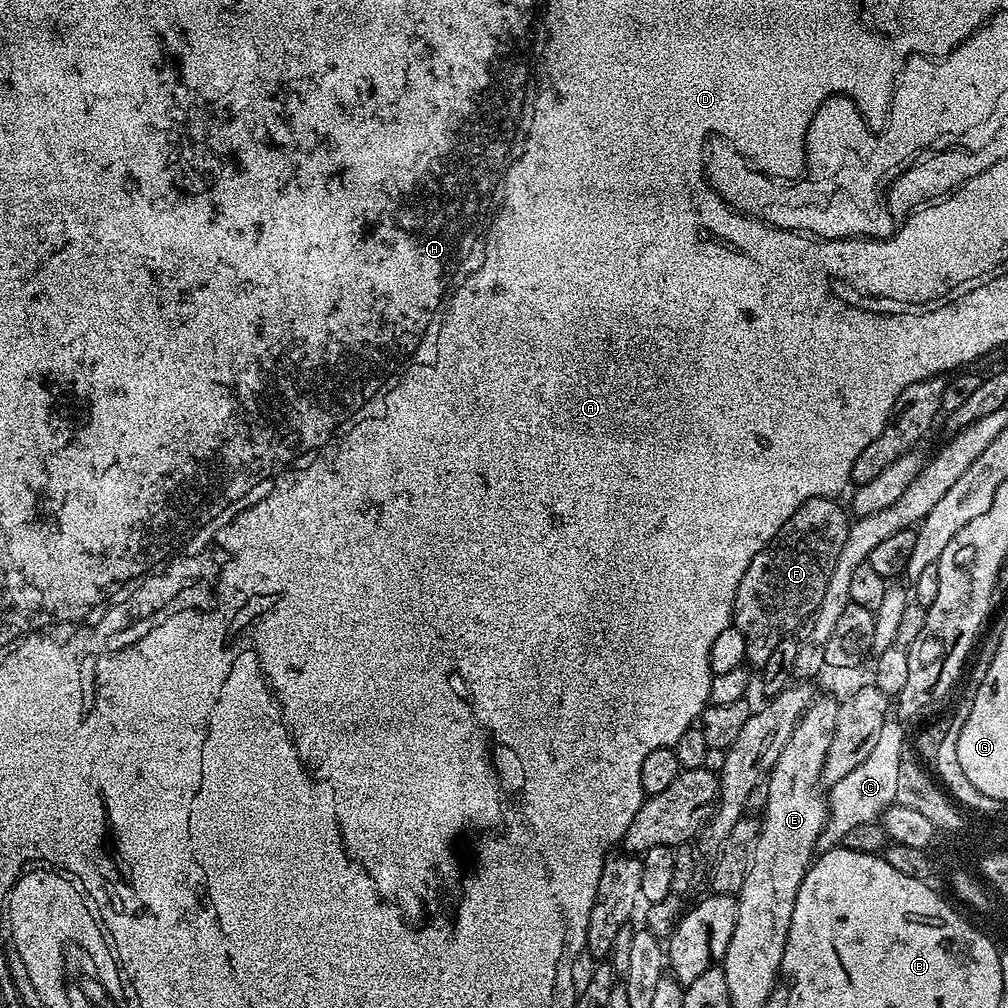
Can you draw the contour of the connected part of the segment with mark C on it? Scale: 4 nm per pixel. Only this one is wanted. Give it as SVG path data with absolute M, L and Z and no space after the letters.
M892 718L884 720L881 733L870 750L869 757L856 766L845 778L839 779L829 787L826 799L829 804L827 826L819 836L816 849L819 853L841 847L843 840L856 826L873 823L883 815L889 805L896 802L896 757L892 755Z

